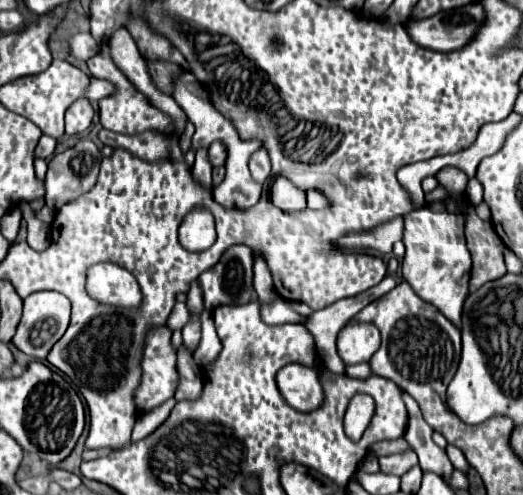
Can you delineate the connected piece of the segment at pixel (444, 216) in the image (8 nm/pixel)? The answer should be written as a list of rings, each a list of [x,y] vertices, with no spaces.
[[[445,167],[435,179],[447,191],[447,197],[439,203],[423,205],[417,211],[405,215],[405,235],[403,243],[407,247],[401,273],[403,279],[413,287],[413,291],[435,305],[453,325],[461,327],[461,311],[463,301],[469,295],[469,273],[471,273],[471,255],[465,245],[465,213],[457,201],[457,197],[465,195],[467,175],[461,169]]]

